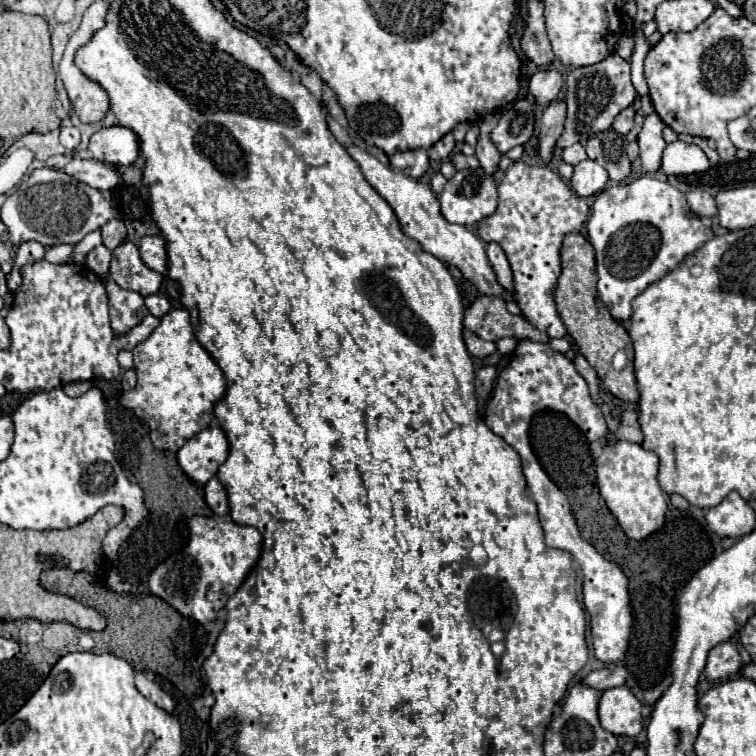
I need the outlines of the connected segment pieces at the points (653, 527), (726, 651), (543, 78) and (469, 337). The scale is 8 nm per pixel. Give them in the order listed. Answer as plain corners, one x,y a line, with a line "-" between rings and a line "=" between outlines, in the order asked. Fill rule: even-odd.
620,440
616,444
606,444
600,458
596,460
596,482
598,492
606,506
614,514
620,528
632,540
644,540
662,528
668,504
664,492
658,484
658,456
644,450
640,444
=
726,640
726,642
716,644
708,652
708,660
706,660
702,676
708,682
722,682
722,680
728,680
734,674
738,674
740,668
742,668
742,658
740,658
736,646
730,640
=
546,70
544,74
534,74
530,78
530,94
536,100
536,104
540,106
548,106
552,100
556,100
558,92
562,90
564,84
564,76
558,70
=
464,330
464,342
466,342
468,352
476,358
488,358
490,354
496,352
496,342
486,342
478,338
476,334
472,334
470,330

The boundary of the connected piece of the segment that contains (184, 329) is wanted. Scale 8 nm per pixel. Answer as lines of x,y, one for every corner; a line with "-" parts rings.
184,308
162,316
158,328
132,350
132,356
138,384
124,392
118,402
146,420
150,440
158,450
178,452
188,438
210,426
214,404
226,392
226,378
216,360
196,340
190,314

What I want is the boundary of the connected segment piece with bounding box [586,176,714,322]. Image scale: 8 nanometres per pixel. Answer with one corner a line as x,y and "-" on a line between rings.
640,176
630,184
618,184
602,190
586,222
588,240
596,252
596,292
616,322
632,314
632,298
650,284
664,278
688,254
714,238
700,218
688,216
690,208
684,192
652,176

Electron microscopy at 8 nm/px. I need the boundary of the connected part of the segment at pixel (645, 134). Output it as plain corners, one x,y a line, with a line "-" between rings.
650,114
644,120
642,130
640,130
640,160
648,172
660,170
660,158
666,146
662,138
662,128
664,128
664,122
660,120
660,116

